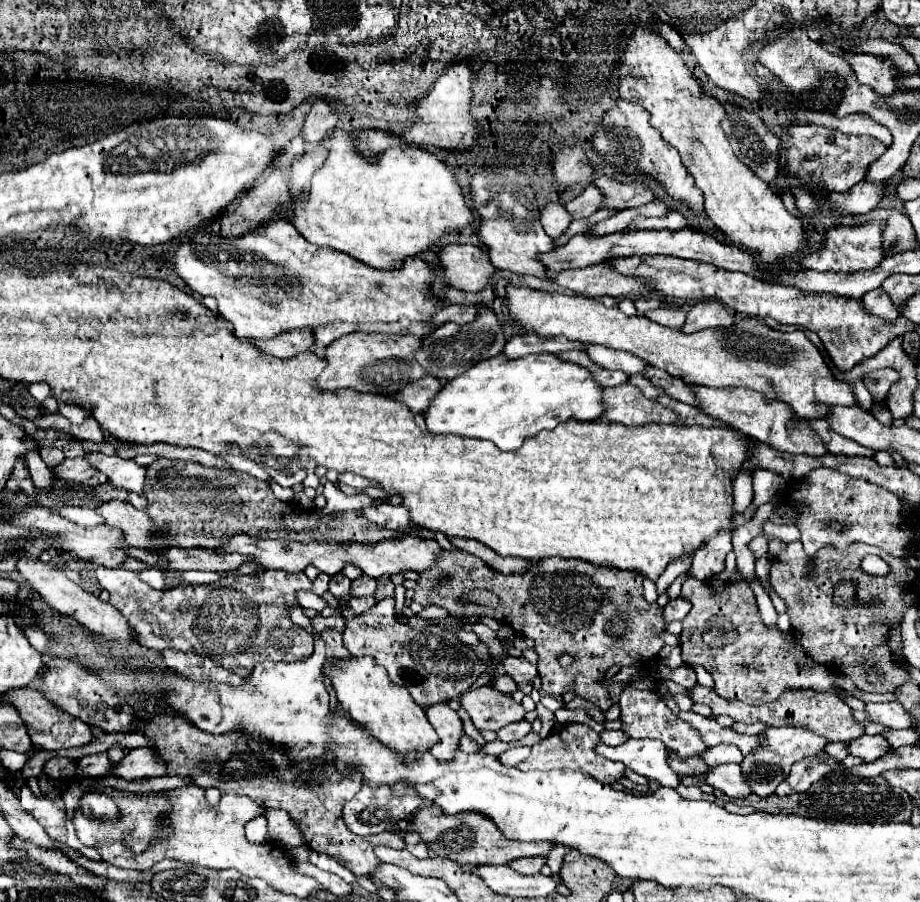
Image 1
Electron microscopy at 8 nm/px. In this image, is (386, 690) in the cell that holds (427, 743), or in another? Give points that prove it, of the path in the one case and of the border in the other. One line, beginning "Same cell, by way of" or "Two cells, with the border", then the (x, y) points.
Same cell, by way of (410, 716)

